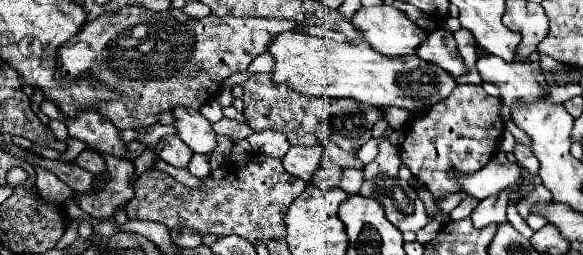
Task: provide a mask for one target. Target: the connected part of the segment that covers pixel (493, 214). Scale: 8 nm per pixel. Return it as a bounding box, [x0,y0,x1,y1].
[470,191,512,227]

